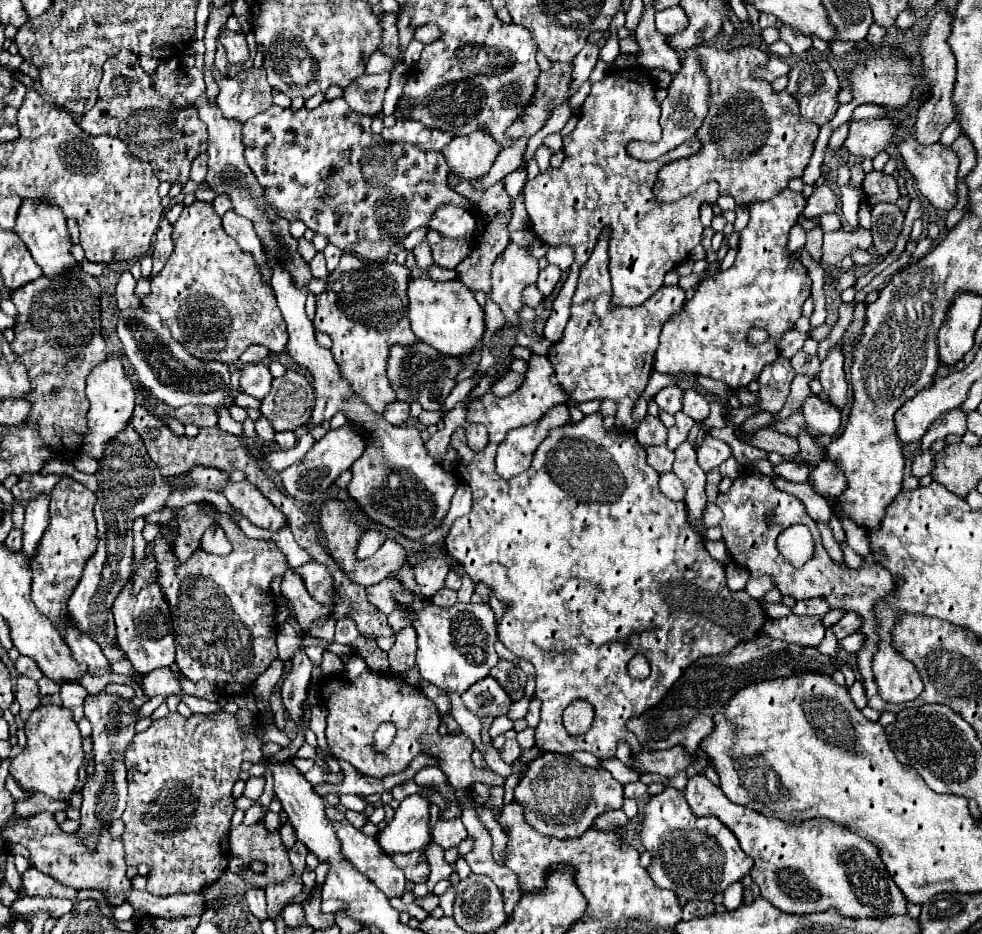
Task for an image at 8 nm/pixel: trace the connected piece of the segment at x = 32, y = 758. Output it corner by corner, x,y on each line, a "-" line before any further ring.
38,706
26,720
26,746
12,758
10,776
28,792
40,792
54,800
68,800
78,784
78,770
84,762
82,736
70,710
64,706

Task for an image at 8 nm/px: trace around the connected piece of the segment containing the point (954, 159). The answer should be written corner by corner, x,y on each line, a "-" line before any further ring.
904,138
896,142
896,148
902,156
902,162
906,170
912,174
916,180
916,186
922,196
930,200
930,204
938,210
952,210
958,200
958,190
956,190
956,176
958,176
958,156
952,152
952,148
942,146
942,144
932,144
932,146
922,146
916,142
916,138

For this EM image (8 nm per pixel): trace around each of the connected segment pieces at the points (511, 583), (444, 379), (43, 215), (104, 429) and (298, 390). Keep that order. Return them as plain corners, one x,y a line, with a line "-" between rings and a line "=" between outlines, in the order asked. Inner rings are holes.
532,354
530,362
528,362
528,372
526,372
526,378
522,382
522,386
508,394
508,396
496,396
492,392
476,398
470,402
470,408
468,408
468,414
466,414
466,420
472,422
472,424
484,424
488,428
488,434
490,434
490,444
482,450
482,452
472,452
466,444
466,434
464,430
456,430
454,436
452,436
452,442
450,446
458,452
458,466
456,466
456,476
466,482
472,490
472,510
466,514
466,516
460,516
452,522
446,538
444,538
444,544
446,544
446,552
462,564
462,568
468,572
468,576
472,578
474,584
478,582
484,582
492,592
494,596
504,602
508,606
504,618
500,620
500,628
498,628
498,638
504,642
504,646
508,650
512,650
518,658
524,658
528,660
534,668
536,668
536,698
542,700
542,714
540,714
540,724
536,728
536,744
542,746
544,750
550,750
550,752
558,752
558,754
572,754
576,750
584,750
584,752
590,752
598,758
610,758
614,756
616,752
616,744
618,740
628,740
630,746
632,746
632,752
640,752
642,746
640,742
634,738
634,734
630,734
626,730
626,720
632,718
632,716
638,716
642,712
646,712
650,706
656,706
664,694
668,692
668,688
682,676
682,672
692,664
696,662
700,656
710,656
710,654
722,654
722,652
728,652
732,650
738,642
744,642
744,640
750,640
754,636
758,636
762,632
762,626
764,626
764,620
766,620
766,612
760,608
760,602
750,598
746,594
746,590
740,590
740,592
730,592
728,586
726,586
726,578
724,578
724,566
720,562
716,562
704,548
704,542
698,542
698,534
694,532
694,528
690,528
688,524
688,510
686,510
686,504
684,502
674,502
672,498
666,498
660,490
658,490
658,472
646,464
646,450
638,444
636,436
630,432
630,434
622,434
620,430
616,428
610,428
610,430
604,430
602,428
602,418
600,414
592,414
592,416
584,416
582,422
568,422
564,426
558,426
558,428
552,428
548,432
548,436
542,440
542,444
536,448
534,452
534,458
532,458
532,464
528,470
524,470
522,474
518,476
512,476
510,480
504,480
496,474
494,470
494,458
496,458
496,450
500,446
500,442
504,440
504,436
514,430
514,428
520,428
524,424
536,424
540,422
540,418
556,404
565,404
568,400
568,395
560,386
552,384
548,378
552,376
552,366
548,362
546,356
536,356
-
554,558
558,558
558,598
554,598
554,578
550,578
550,570
554,570
-
636,654
642,654
646,656
646,660
650,662
650,676
646,680
632,680
630,674
628,674
628,662
632,660
632,656
-
574,700
586,700
592,704
594,708
594,722
592,722
592,728
582,734
582,736
570,736
566,730
564,730
564,722
562,722
562,714
564,710
570,706
570,702
=
416,342
414,346
392,346
390,358
386,362
386,372
390,378
390,386
394,386
396,400
408,404
420,402
424,410
440,410
444,400
456,386
456,376
464,366
464,356
448,356
424,342
=
24,198
22,206
18,210
18,218
16,218
16,226
14,232
22,238
22,242
28,246
30,254
34,256
34,260
40,264
40,268
44,270
44,276
54,276
54,274
62,274
64,270
72,268
74,260
70,256
70,240
68,240
68,228
66,228
66,216
62,214
62,210
58,206
46,204
44,200
30,200
=
108,358
106,362
98,364
86,380
86,398
90,402
88,410
88,434
84,438
82,454
88,454
92,458
100,458
104,452
104,444
114,438
118,432
124,430
124,426
130,422
134,412
134,388
130,380
124,374
124,366
118,358
=
286,370
284,376
272,380
270,394
262,400
260,412
270,420
276,432
294,432
310,424
312,408
314,388
310,380
296,370

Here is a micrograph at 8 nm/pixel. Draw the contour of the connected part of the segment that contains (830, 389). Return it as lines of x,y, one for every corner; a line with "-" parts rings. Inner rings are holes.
836,344
832,350
828,350
828,356
822,360
822,370
818,376
824,392
830,396
830,402
840,410
846,404
846,392
848,392
848,382
844,378
842,366
844,366
844,356
840,344

